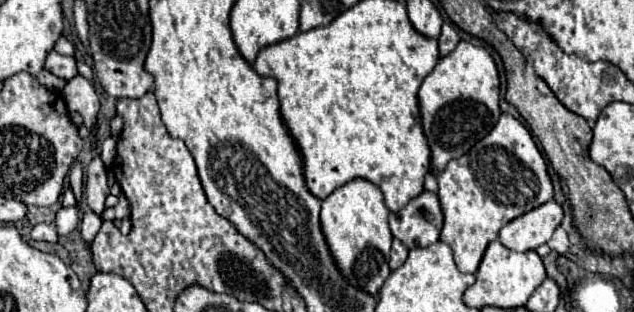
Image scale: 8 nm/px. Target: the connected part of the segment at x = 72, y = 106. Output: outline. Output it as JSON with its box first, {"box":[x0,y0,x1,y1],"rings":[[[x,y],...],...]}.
{"box":[63,75,99,131],"rings":[[[77,75],[71,81],[67,81],[67,87],[63,89],[63,99],[67,103],[67,111],[79,113],[83,117],[85,127],[93,131],[99,113],[99,99],[93,85],[85,77]]]}

